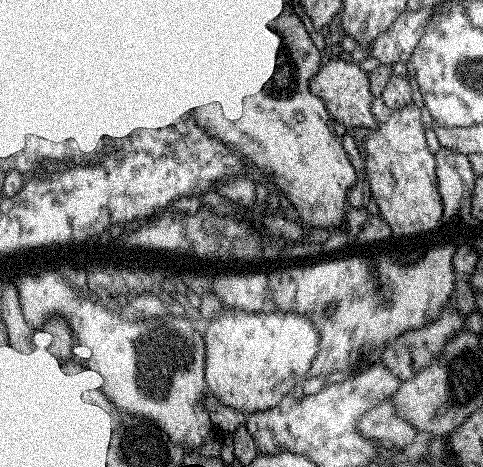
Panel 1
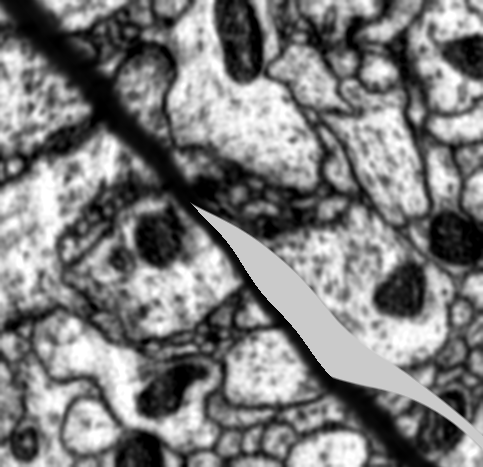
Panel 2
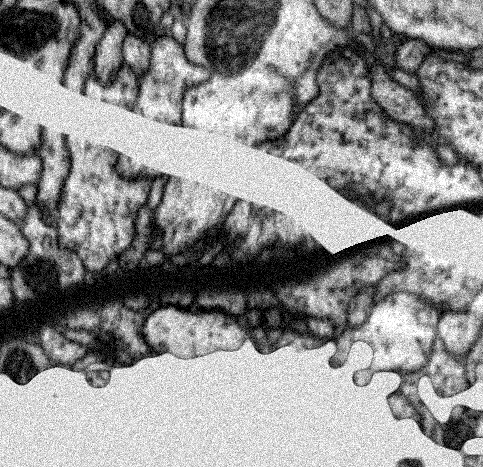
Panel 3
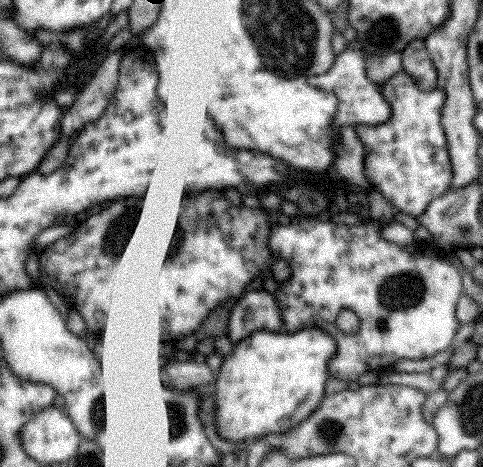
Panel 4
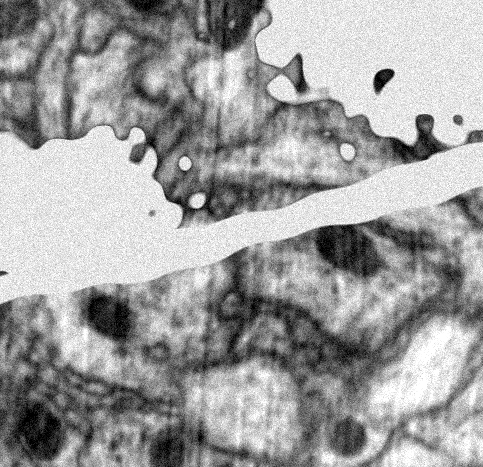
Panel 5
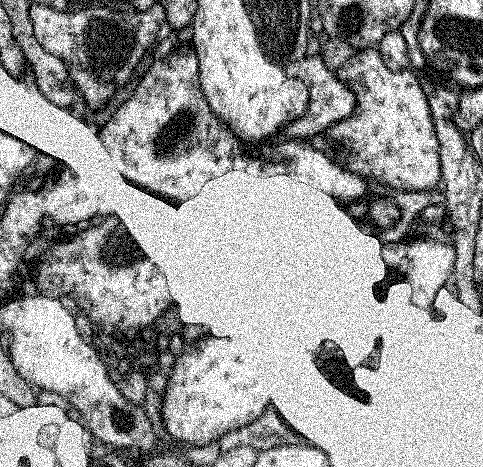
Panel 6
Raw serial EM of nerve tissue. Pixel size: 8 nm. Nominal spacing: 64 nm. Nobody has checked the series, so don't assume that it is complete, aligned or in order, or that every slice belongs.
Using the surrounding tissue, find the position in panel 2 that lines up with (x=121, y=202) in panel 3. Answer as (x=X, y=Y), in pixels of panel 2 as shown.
(x=351, y=137)

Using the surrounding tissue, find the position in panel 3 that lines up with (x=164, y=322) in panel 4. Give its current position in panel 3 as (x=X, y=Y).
(x=312, y=295)

